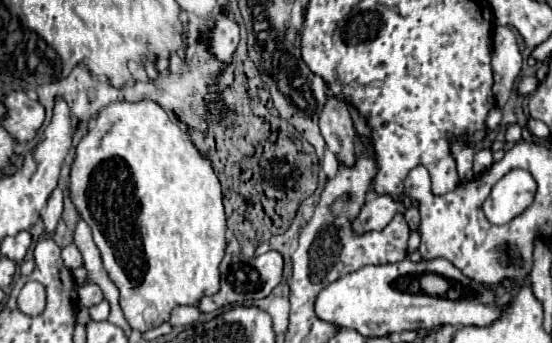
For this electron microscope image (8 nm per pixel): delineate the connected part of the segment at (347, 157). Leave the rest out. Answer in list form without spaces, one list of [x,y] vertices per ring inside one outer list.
[[[328,95],[328,101],[320,113],[320,131],[336,159],[344,165],[354,165],[356,131],[348,113],[346,99]]]

